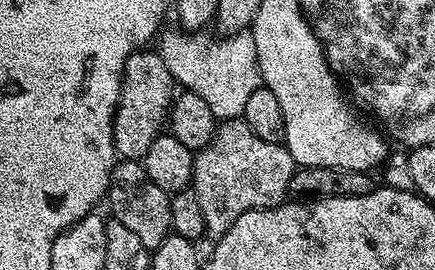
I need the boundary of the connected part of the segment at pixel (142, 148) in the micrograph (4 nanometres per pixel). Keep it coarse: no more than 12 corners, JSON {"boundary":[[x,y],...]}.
{"boundary":[[150,47],[128,55],[114,151],[141,161],[161,137],[176,82]]}

